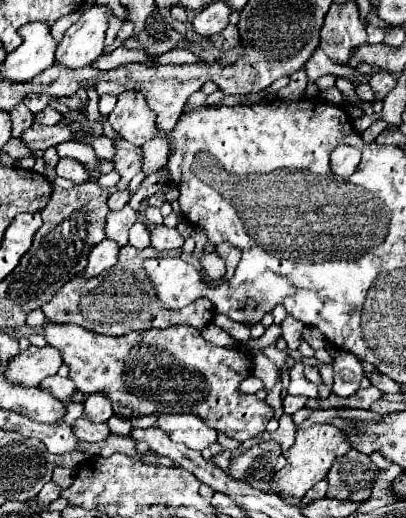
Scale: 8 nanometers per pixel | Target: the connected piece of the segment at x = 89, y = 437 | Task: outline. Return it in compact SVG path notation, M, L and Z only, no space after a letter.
M81 416L77 420L77 424L73 426L73 434L79 438L79 440L85 440L85 442L101 442L101 440L107 440L107 436L111 434L109 426L107 424L93 424L89 422L85 416Z

